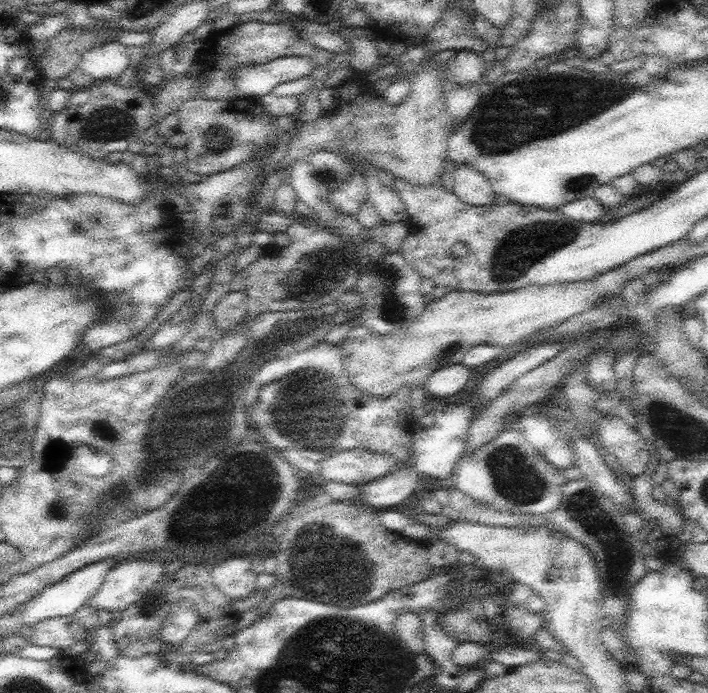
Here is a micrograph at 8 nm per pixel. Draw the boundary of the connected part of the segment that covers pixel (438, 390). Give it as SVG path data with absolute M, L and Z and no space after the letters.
M464 363L452 364L433 372L425 391L440 398L448 398L462 392L468 386L468 380L472 380L470 368Z

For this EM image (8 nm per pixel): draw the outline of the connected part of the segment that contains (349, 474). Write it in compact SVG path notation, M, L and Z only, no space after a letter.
M358 447L337 452L336 456L330 456L320 463L316 483L334 481L360 486L390 474L396 469L396 464L400 463L390 453L378 453Z

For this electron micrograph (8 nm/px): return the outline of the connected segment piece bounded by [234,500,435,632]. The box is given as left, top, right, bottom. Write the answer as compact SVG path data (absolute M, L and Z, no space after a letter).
M321 500L315 504L309 503L309 509L303 510L301 508L295 507L291 511L291 516L288 517L287 527L288 530L284 532L284 536L282 536L282 542L280 542L280 546L278 546L278 552L274 554L276 556L276 560L278 560L277 565L278 570L273 572L273 576L275 577L275 584L272 588L266 591L266 596L264 596L264 600L258 604L255 608L248 610L241 614L239 622L234 626L234 631L241 631L244 628L247 628L249 625L256 622L264 617L266 613L272 609L272 606L278 601L283 600L285 597L302 597L305 600L314 600L318 603L325 604L336 604L336 607L339 608L355 608L357 605L369 604L372 602L376 602L376 600L381 600L385 598L390 592L401 590L402 588L413 586L414 584L418 584L426 580L426 578L432 576L430 574L430 570L433 568L434 559L430 558L430 550L429 547L426 547L424 544L418 544L418 542L414 542L414 540L410 540L410 538L406 538L404 534L400 534L399 532L394 532L388 530L383 524L382 519L380 519L381 511L378 509L373 509L368 506L361 506L361 504L353 501L353 502L330 502L329 500Z

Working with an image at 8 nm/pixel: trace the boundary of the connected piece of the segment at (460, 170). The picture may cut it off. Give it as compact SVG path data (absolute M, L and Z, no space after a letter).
M460 164L450 168L454 176L454 193L464 203L483 207L496 202L495 190L490 180L470 164Z

